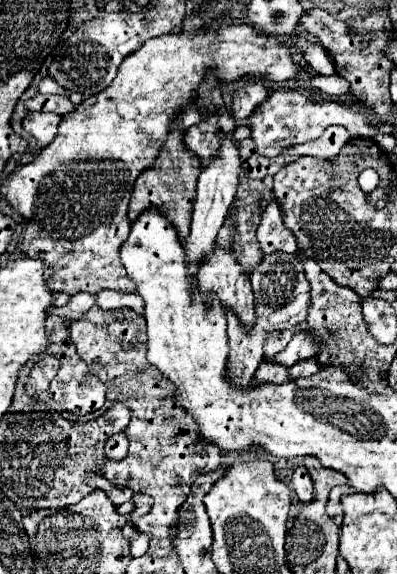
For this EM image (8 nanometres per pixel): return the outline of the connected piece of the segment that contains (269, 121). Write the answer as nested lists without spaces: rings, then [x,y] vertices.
[[[279,89],[275,93],[271,93],[269,99],[265,99],[249,119],[249,127],[253,131],[251,139],[257,145],[257,153],[267,157],[267,159],[277,157],[283,149],[287,149],[291,145],[307,143],[311,139],[317,139],[329,125],[343,125],[345,129],[349,129],[351,138],[365,137],[372,139],[375,135],[375,127],[369,125],[364,115],[357,113],[357,111],[351,111],[343,103],[311,101],[307,95],[301,95],[301,93],[291,91],[291,89]]]

